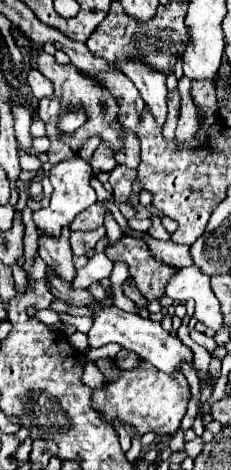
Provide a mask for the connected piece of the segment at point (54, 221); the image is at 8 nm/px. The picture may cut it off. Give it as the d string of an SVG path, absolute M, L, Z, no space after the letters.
M82 158L66 160L66 162L60 162L60 164L52 166L50 182L52 182L54 190L52 190L52 196L50 196L50 204L32 214L32 220L34 220L36 228L38 228L38 232L58 238L62 234L62 228L68 228L72 224L72 220L80 212L84 212L88 206L92 206L98 200L94 188L90 186L92 178L94 178L94 172L90 168L90 164L86 160L82 160Z

